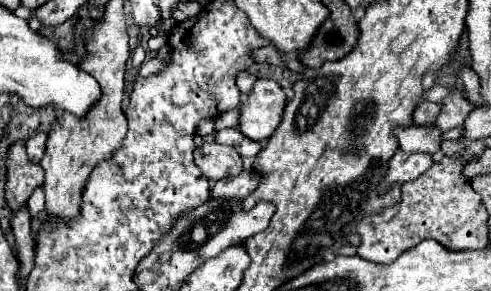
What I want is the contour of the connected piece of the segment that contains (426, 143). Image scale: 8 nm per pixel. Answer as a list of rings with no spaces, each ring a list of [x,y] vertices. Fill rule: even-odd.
[[[424,124],[424,126],[404,126],[404,128],[396,128],[396,138],[400,144],[402,152],[424,152],[424,154],[434,154],[440,150],[442,142],[444,142],[444,134],[440,132],[440,128],[436,128],[436,124]]]

